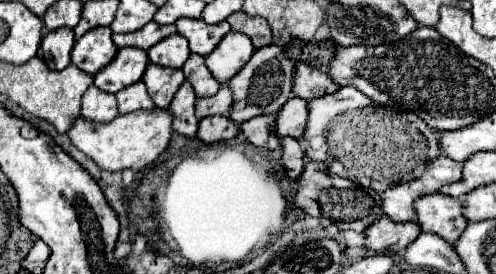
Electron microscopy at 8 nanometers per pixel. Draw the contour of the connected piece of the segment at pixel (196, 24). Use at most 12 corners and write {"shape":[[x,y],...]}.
{"shape":[[177,19],[177,31],[197,55],[209,55],[231,31],[227,21]]}

